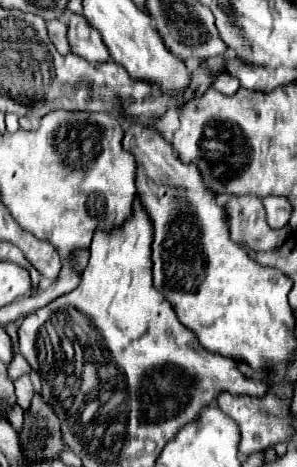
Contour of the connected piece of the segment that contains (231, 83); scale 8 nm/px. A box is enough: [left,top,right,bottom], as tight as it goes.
[211,68,240,95]

